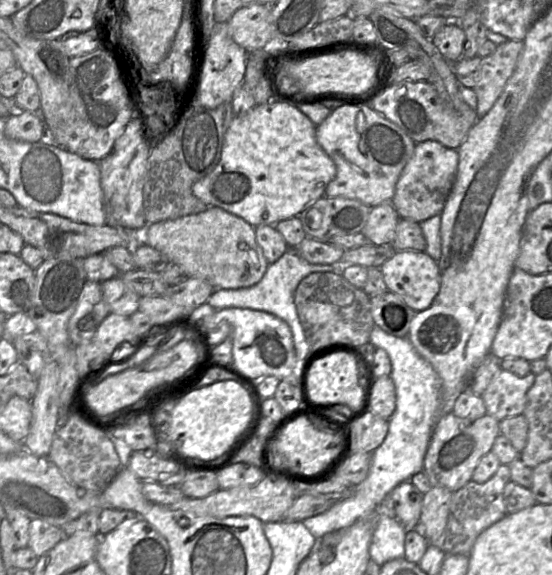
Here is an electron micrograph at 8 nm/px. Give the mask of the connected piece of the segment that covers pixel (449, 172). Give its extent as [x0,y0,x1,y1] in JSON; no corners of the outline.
[390,140,458,223]

